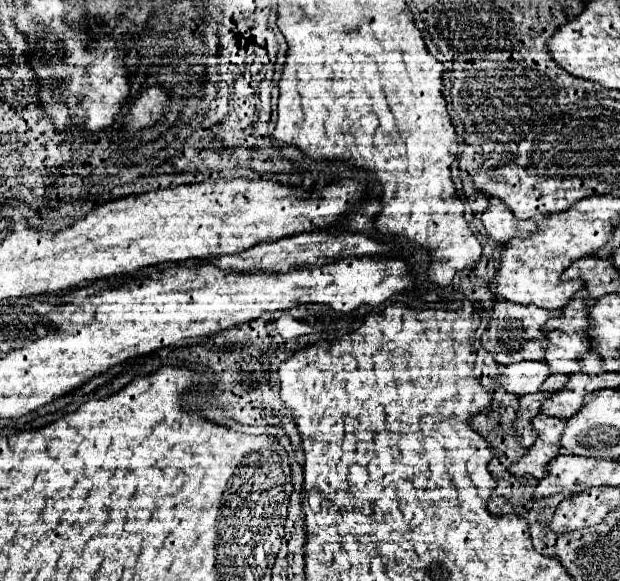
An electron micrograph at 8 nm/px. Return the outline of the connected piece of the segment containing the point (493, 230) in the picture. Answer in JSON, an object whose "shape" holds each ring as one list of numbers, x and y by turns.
{"shape":[[492,203,482,213,482,223,490,239,498,243,506,243,514,237,528,237,536,233,536,221,532,219,518,219,506,205]]}

